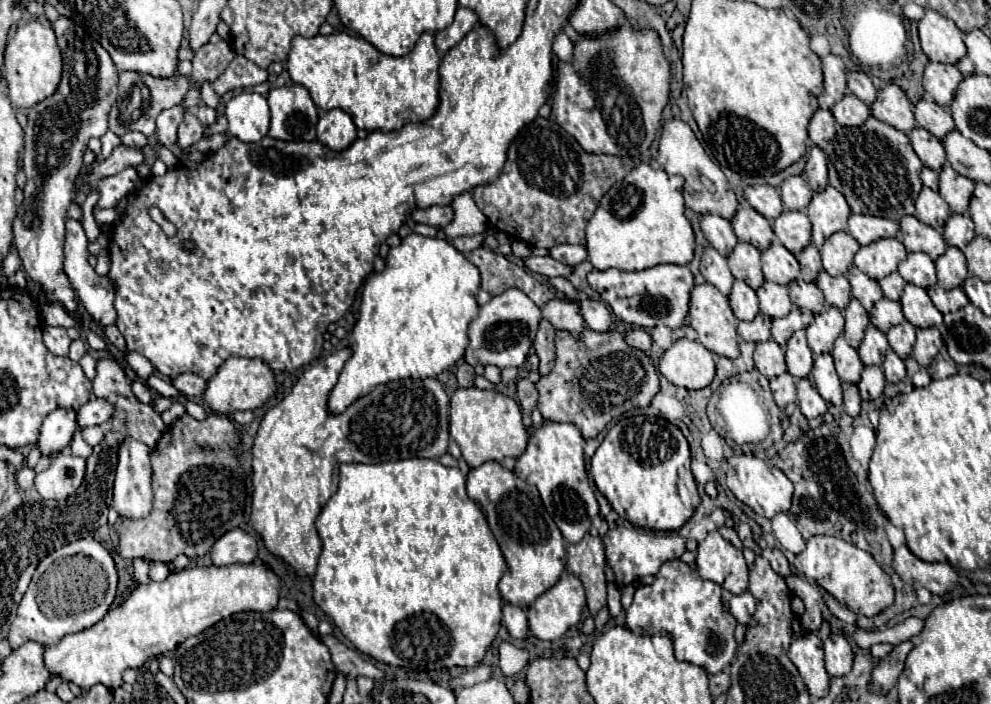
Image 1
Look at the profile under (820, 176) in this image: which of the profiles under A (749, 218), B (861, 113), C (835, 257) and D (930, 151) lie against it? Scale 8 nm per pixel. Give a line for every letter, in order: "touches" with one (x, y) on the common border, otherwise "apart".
A: apart
B: apart
C: apart
D: apart

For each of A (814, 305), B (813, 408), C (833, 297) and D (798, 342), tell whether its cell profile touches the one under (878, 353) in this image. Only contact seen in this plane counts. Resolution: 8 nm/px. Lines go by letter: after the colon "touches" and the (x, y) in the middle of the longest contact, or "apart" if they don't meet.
A: apart
B: apart
C: apart
D: apart

